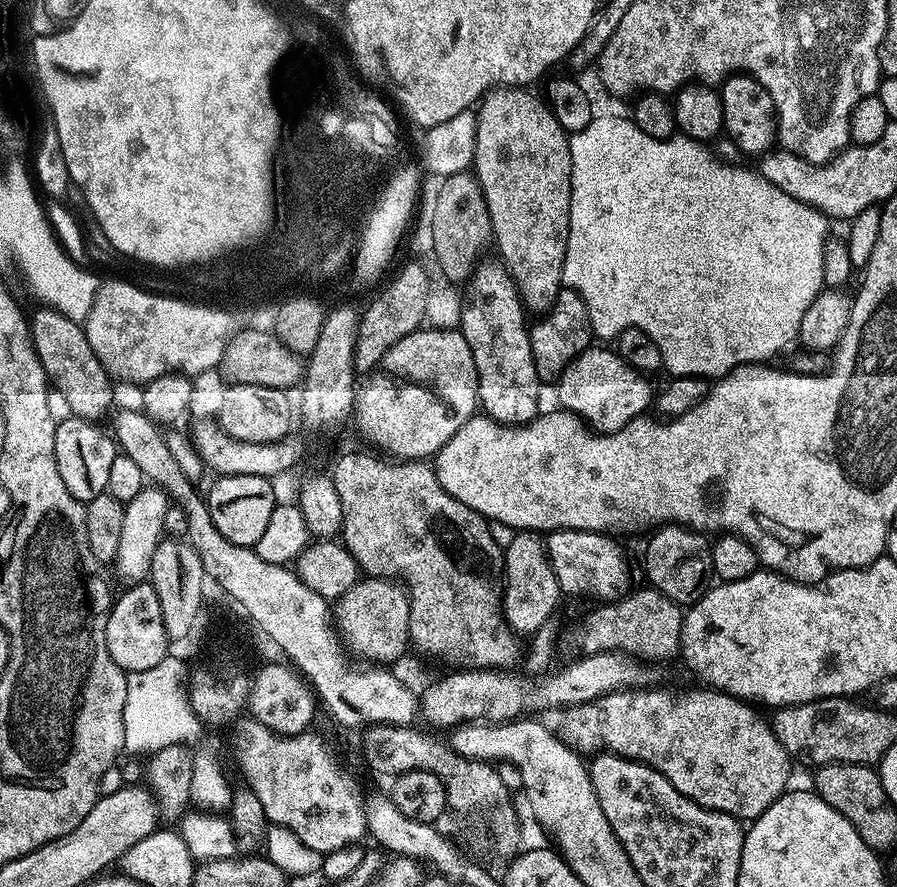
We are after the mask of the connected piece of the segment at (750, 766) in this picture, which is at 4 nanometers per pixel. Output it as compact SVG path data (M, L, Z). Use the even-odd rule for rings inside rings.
M711 686L684 688L681 692L648 687L610 692L585 704L565 707L558 727L559 735L565 744L581 754L600 754L607 750L613 756L648 764L662 773L682 794L686 794L686 798L704 808L730 814L741 822L755 820L779 796L784 795L789 787L790 757L776 736L775 727L769 721L767 724L751 703Z

